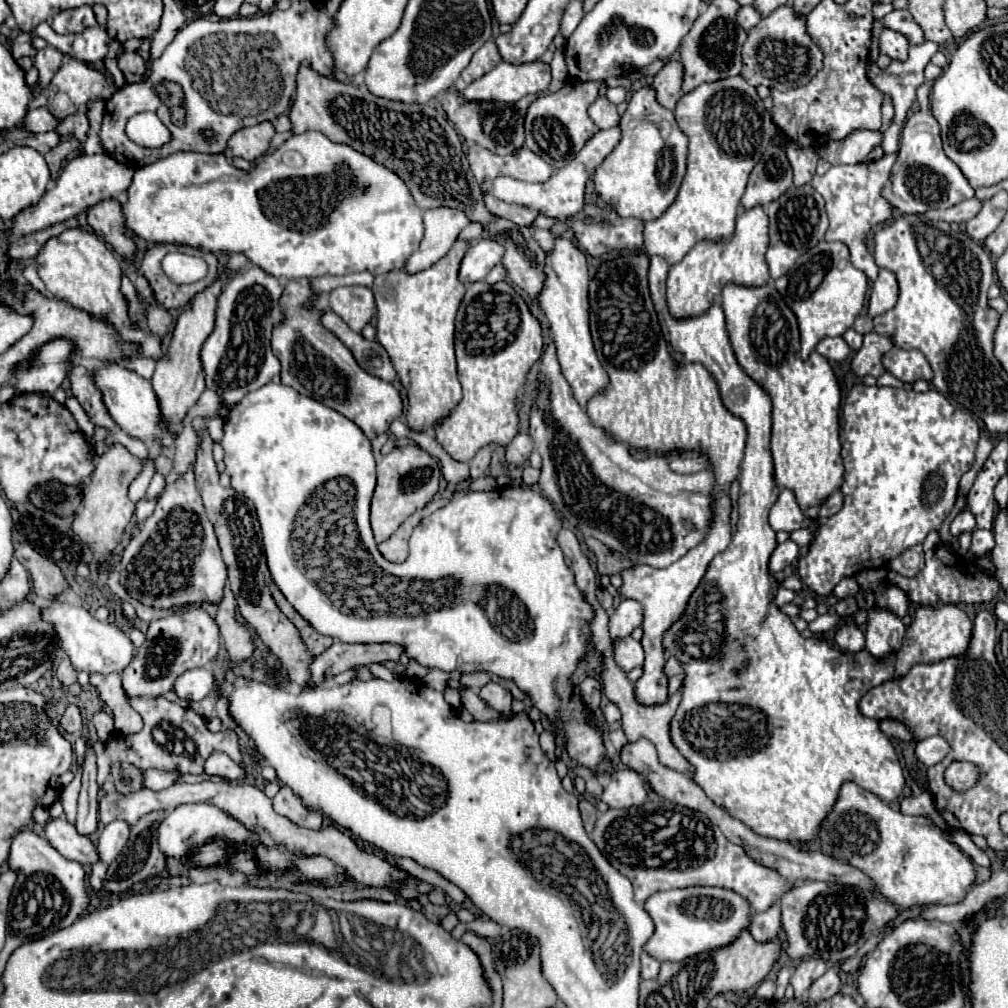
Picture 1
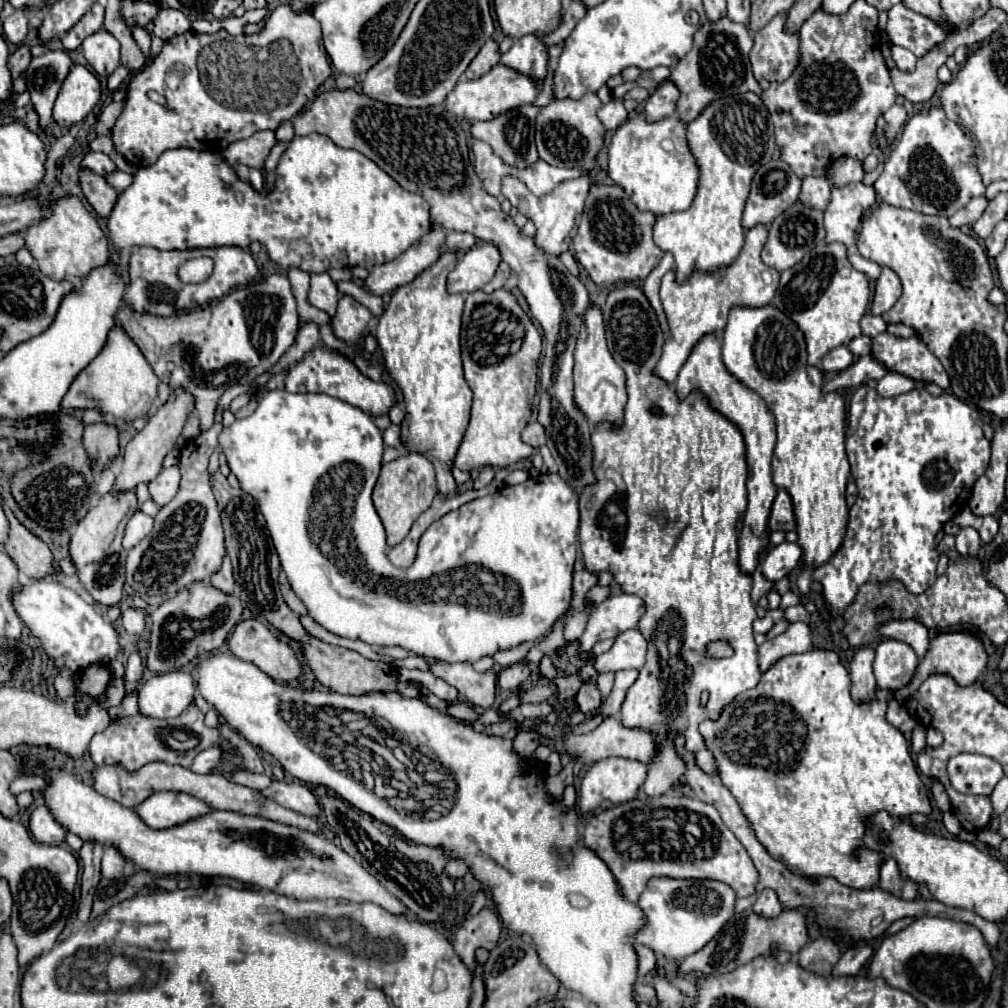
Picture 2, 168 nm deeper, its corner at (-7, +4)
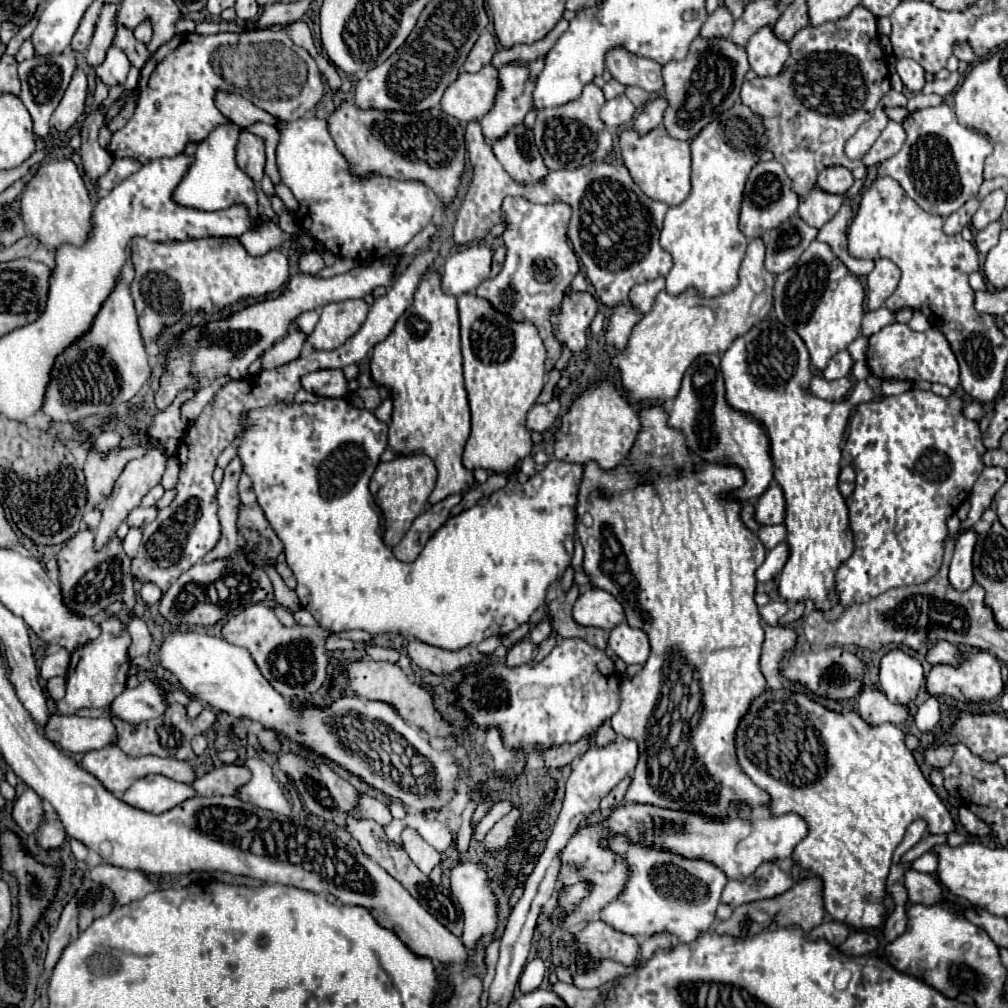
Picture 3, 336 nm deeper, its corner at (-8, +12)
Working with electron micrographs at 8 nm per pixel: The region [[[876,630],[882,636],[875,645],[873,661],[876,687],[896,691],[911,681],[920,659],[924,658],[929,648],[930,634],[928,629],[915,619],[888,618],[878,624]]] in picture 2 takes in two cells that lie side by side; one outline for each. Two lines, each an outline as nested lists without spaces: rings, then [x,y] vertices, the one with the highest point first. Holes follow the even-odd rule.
[[[888,618],[876,626],[882,638],[895,638],[907,642],[920,659],[924,658],[930,643],[928,629],[915,619]]]
[[[882,638],[875,645],[873,670],[876,687],[897,689],[911,681],[920,658],[907,642],[895,638]]]

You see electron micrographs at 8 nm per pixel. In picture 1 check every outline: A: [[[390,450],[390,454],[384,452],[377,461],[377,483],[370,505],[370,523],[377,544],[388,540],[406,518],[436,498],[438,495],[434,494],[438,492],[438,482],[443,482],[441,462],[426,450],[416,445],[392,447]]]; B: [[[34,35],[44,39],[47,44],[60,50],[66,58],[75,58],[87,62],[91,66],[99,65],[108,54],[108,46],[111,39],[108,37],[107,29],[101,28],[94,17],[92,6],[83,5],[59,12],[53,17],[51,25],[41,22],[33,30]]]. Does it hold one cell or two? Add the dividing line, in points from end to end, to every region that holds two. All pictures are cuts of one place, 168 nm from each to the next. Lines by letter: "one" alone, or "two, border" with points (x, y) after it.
A: one
B: two, border (51, 25), (60, 34), (77, 33), (87, 27), (97, 25)

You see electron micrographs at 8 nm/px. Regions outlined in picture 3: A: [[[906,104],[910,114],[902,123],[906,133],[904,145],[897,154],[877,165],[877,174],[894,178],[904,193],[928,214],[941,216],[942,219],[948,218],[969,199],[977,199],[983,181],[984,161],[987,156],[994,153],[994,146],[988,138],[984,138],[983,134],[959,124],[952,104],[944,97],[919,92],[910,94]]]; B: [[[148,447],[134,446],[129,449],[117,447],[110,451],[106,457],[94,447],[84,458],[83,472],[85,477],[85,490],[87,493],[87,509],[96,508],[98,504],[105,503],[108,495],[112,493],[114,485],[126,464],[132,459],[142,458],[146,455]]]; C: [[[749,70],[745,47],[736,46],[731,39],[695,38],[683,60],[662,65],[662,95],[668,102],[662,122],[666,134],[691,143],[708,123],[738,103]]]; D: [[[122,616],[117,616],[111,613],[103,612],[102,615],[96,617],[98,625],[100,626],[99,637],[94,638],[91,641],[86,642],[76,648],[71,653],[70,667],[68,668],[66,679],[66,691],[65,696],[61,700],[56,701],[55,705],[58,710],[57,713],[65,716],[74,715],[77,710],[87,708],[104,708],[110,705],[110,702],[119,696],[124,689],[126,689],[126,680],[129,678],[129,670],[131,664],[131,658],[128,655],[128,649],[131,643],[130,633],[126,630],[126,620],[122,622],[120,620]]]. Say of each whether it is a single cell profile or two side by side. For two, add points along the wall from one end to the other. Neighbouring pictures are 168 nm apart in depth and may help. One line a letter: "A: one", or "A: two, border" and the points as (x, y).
A: two, border (946, 101), (938, 105), (916, 109), (910, 114)
B: one
C: one
D: one

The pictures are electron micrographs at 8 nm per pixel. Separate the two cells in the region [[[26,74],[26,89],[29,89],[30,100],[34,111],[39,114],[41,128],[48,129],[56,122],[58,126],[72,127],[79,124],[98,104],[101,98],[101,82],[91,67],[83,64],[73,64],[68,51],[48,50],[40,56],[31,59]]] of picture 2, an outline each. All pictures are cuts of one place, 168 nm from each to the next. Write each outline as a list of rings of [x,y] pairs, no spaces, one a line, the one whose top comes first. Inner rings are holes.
[[[65,49],[48,50],[32,58],[28,68],[24,70],[26,89],[29,89],[34,111],[39,114],[41,128],[48,129],[54,122],[53,105],[72,64],[73,60]]]
[[[72,64],[55,99],[52,117],[58,126],[79,124],[98,104],[101,82],[91,67]]]

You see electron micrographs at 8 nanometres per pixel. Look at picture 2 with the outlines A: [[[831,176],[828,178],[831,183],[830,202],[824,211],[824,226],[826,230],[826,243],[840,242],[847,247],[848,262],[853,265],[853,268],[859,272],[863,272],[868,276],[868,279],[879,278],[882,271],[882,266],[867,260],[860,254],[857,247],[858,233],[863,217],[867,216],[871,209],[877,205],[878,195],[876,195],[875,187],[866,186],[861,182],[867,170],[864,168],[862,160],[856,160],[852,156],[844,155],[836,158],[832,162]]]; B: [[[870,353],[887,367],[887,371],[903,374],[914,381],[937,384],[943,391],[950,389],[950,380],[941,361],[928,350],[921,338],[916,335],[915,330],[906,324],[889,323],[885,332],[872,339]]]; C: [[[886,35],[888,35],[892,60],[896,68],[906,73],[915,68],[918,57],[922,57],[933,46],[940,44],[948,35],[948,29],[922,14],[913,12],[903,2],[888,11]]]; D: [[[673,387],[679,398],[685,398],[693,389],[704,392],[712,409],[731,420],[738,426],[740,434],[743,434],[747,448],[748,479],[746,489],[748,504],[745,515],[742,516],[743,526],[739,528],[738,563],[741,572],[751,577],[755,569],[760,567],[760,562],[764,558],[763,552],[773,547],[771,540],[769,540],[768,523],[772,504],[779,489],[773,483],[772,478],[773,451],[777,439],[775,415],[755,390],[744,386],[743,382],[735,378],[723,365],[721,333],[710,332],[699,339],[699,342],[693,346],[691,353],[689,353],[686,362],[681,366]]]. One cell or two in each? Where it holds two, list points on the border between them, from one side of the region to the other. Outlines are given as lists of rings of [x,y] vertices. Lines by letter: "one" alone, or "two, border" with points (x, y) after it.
A: two, border (860, 182), (853, 181), (842, 186), (832, 186)
B: two, border (886, 332), (899, 337), (916, 335)
C: two, border (889, 44), (902, 45), (917, 57)
D: one

